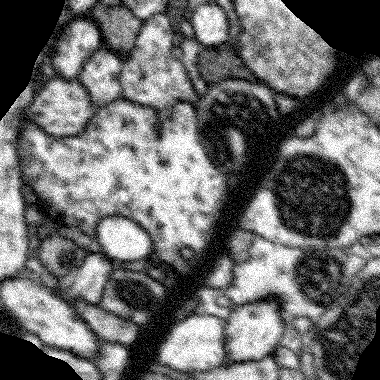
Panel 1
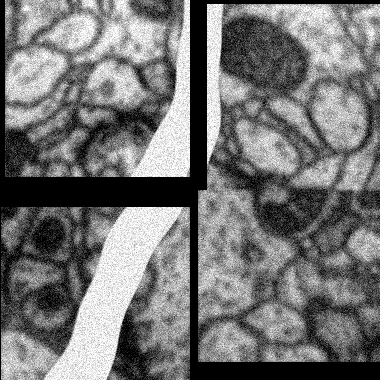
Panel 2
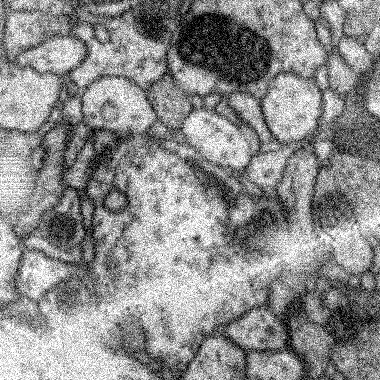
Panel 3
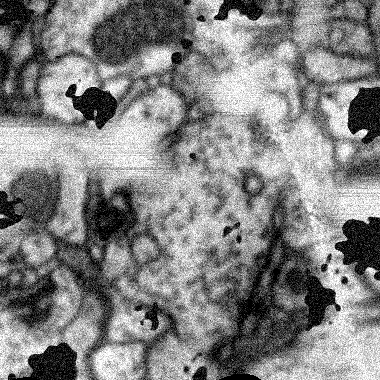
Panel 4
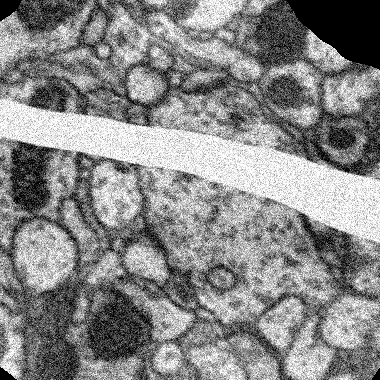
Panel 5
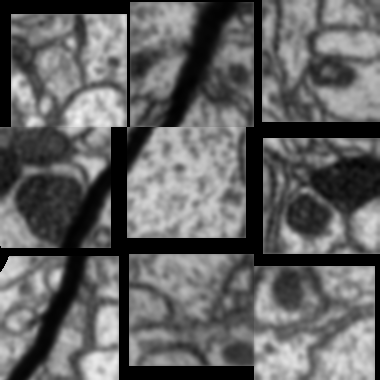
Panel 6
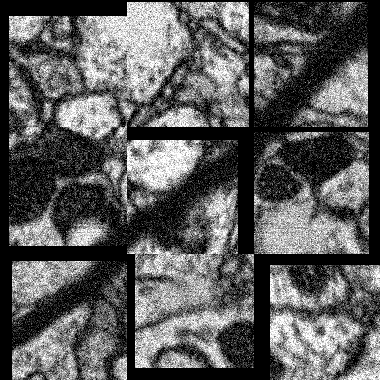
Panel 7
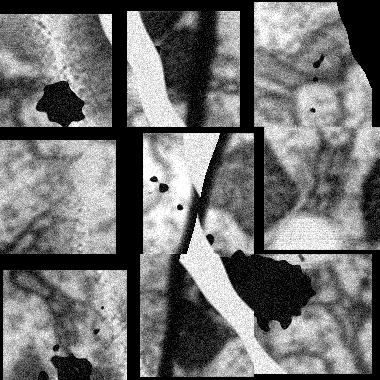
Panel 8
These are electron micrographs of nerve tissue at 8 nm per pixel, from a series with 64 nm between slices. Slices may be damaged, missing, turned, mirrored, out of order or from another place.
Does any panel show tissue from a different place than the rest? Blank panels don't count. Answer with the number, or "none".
none

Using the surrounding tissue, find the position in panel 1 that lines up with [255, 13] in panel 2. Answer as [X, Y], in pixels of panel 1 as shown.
[354, 220]

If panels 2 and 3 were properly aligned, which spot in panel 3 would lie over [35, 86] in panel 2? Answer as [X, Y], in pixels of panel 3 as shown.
[33, 108]

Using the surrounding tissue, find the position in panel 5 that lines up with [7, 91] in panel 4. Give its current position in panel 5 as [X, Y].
[13, 312]

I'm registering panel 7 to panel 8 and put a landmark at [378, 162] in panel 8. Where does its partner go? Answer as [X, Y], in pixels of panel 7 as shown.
[219, 333]

